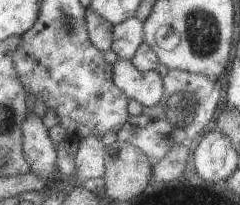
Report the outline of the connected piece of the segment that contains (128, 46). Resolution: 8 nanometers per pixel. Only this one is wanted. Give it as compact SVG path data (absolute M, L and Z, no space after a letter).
M136 17L128 18L113 26L111 50L121 60L131 60L140 44L144 42L144 24Z

